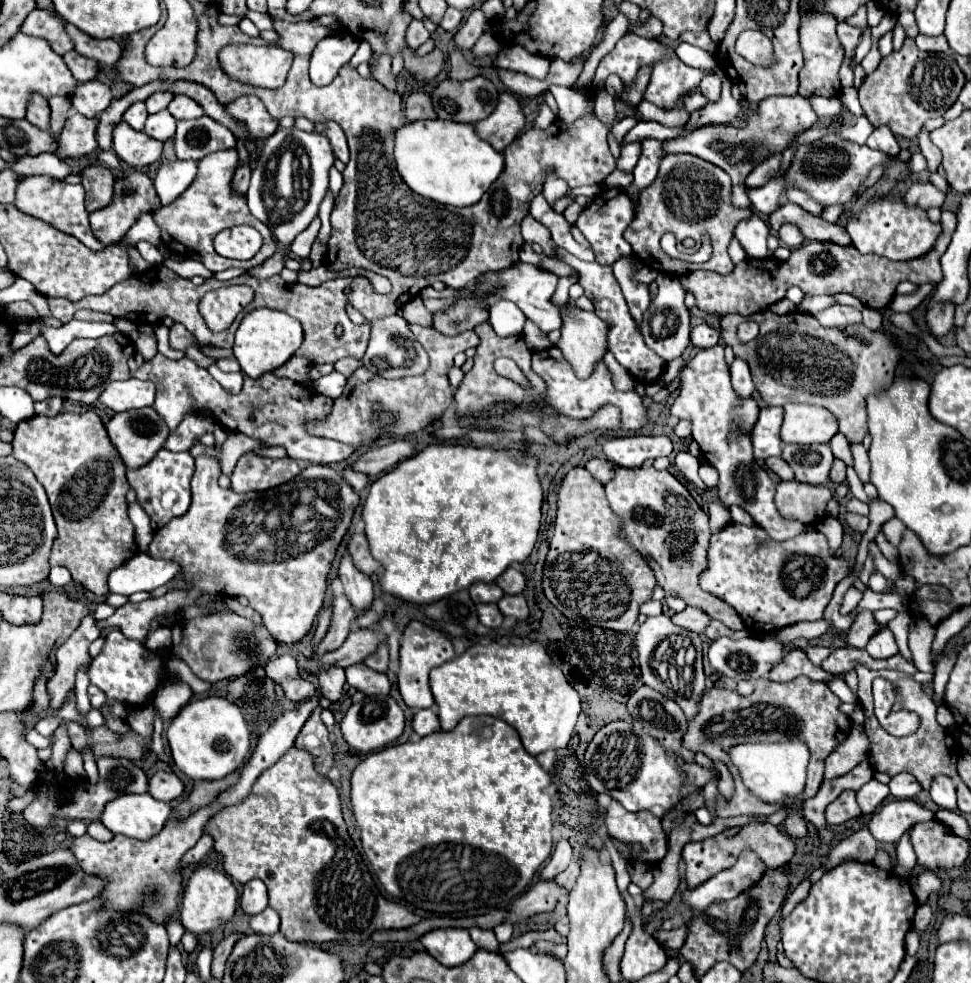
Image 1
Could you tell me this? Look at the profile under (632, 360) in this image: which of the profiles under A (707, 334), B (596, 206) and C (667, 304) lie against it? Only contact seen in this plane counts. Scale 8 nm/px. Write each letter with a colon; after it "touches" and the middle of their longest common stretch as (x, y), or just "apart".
A: apart
B: touches (602, 264)
C: touches (650, 347)

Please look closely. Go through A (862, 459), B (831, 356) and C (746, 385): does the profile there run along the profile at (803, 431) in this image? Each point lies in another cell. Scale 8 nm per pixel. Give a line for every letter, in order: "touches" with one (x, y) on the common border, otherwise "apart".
A: apart
B: touches (818, 405)
C: apart

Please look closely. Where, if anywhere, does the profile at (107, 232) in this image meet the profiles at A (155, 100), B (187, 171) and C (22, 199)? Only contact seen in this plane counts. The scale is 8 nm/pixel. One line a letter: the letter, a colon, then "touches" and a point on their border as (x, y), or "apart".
A: apart
B: touches (156, 194)
C: touches (92, 233)

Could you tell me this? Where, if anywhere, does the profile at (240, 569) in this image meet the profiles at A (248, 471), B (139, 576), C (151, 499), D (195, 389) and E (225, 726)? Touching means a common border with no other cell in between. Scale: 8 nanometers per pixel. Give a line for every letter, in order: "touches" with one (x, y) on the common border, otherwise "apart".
A: touches (267, 489)
B: touches (168, 559)
C: touches (190, 502)
D: touches (319, 464)
E: apart

